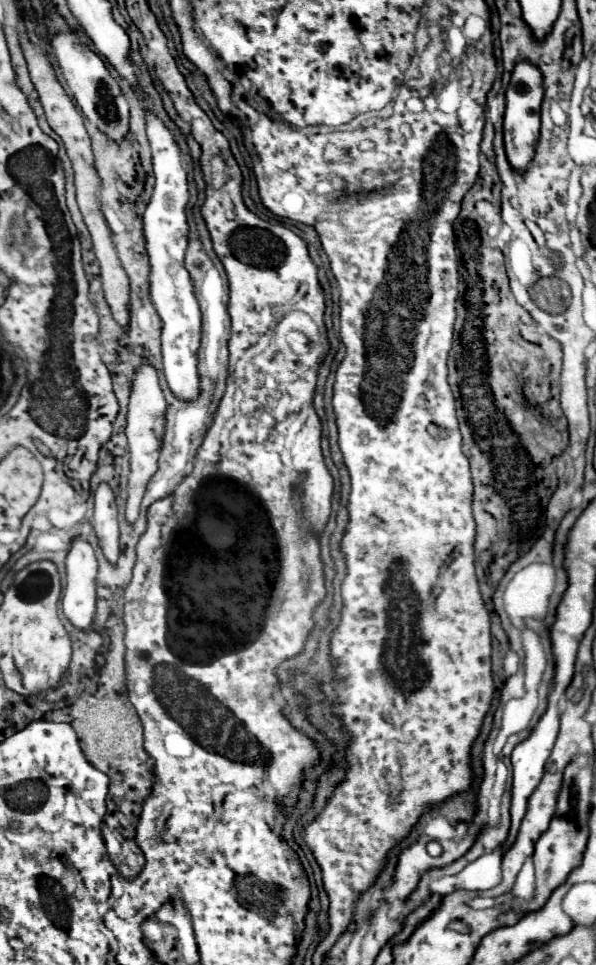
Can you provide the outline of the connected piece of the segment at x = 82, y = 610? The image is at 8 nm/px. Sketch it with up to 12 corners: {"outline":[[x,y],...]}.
{"outline":[[75,539],[67,555],[63,613],[89,631],[97,559]]}

